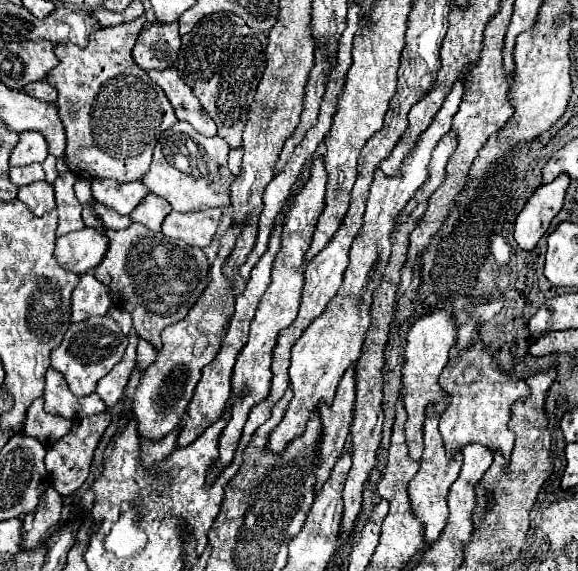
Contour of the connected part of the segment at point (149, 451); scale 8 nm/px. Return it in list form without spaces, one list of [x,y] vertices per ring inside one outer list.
[[[175,429],[175,431],[171,431],[167,437],[163,437],[157,443],[141,439],[141,461],[143,461],[145,469],[149,469],[153,463],[165,459],[177,447],[177,433],[179,431]]]

